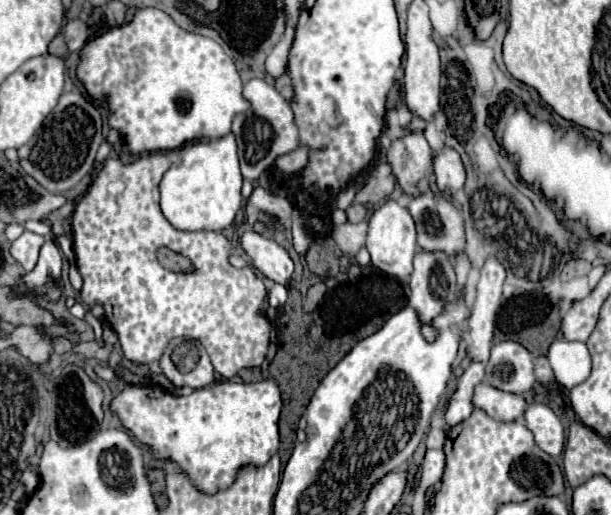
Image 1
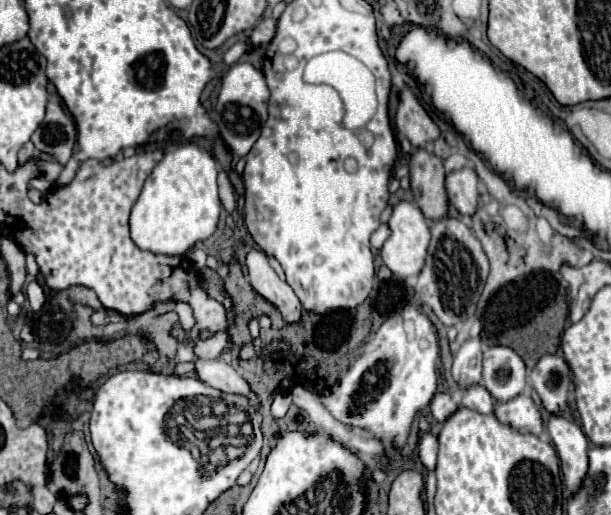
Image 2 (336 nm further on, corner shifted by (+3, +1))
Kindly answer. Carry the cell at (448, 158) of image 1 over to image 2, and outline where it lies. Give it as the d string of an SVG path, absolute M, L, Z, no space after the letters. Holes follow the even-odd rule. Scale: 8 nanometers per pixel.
M464 167L464 169L448 173L446 175L446 193L448 193L450 205L454 205L460 215L472 215L478 207L478 175L476 175L476 171L470 167Z

